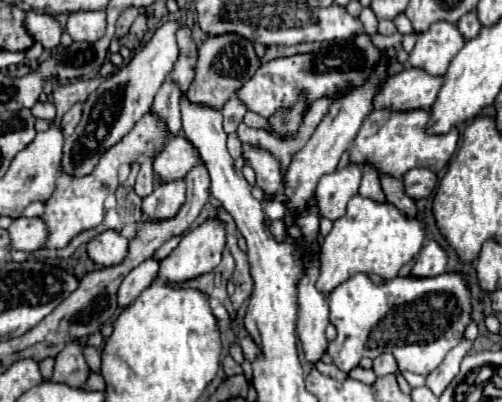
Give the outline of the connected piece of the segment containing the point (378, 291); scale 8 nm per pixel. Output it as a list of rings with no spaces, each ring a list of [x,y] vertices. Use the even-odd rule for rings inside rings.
[[[358,273],[328,295],[328,305],[330,321],[338,329],[336,339],[328,345],[328,355],[346,373],[358,367],[362,357],[376,359],[382,353],[392,353],[400,371],[426,377],[462,341],[462,333],[470,323],[470,291],[460,273],[428,279],[396,277],[382,285]]]

